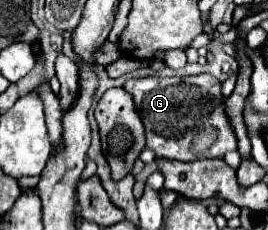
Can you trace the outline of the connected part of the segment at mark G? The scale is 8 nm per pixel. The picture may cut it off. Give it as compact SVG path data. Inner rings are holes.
M210 74L184 76L184 78L134 78L122 86L132 94L136 110L146 126L148 148L158 158L194 162L196 158L222 158L228 150L236 150L236 134L226 118L220 82ZM208 132L212 144L208 146ZM192 150L204 150L192 152Z

